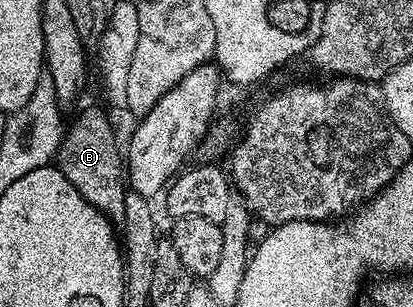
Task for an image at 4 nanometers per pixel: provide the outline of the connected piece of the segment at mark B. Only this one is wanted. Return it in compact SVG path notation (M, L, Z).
M87 108L75 121L71 124L71 129L64 131L62 133L61 139L59 141L59 150L57 153L57 167L59 173L64 176L66 180L70 182L71 185L77 190L77 194L81 194L81 198L85 198L85 202L89 202L92 206L96 208L99 212L103 213L108 220L112 222L122 221L123 215L125 214L125 194L129 191L128 185L125 183L125 156L121 151L121 144L119 148L119 140L115 137L115 128L111 125L111 120L102 112L99 108Z

